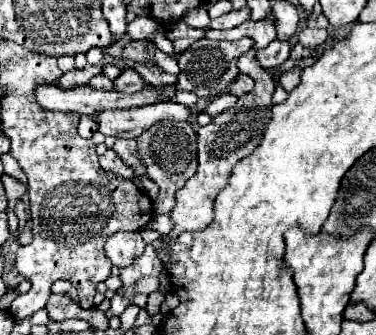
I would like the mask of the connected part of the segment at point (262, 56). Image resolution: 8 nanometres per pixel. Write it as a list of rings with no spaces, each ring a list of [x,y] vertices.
[[[274,39],[266,49],[258,49],[256,61],[264,67],[264,69],[274,69],[278,65],[282,65],[290,55],[290,45],[286,41],[278,41]]]

